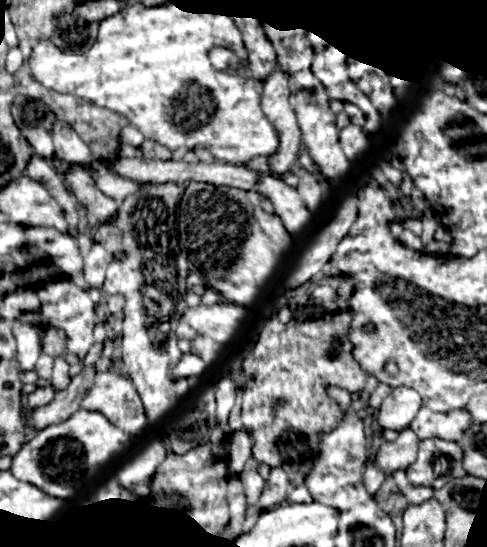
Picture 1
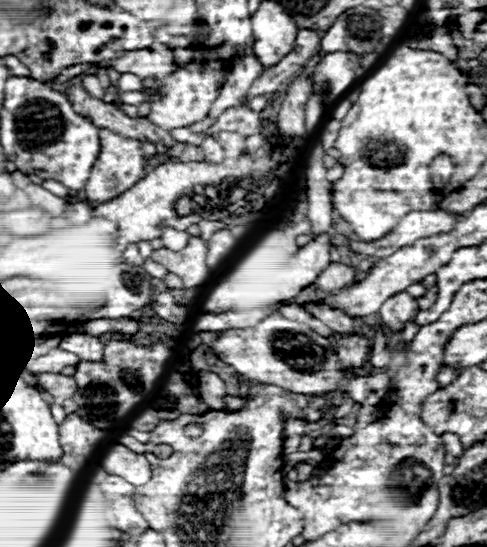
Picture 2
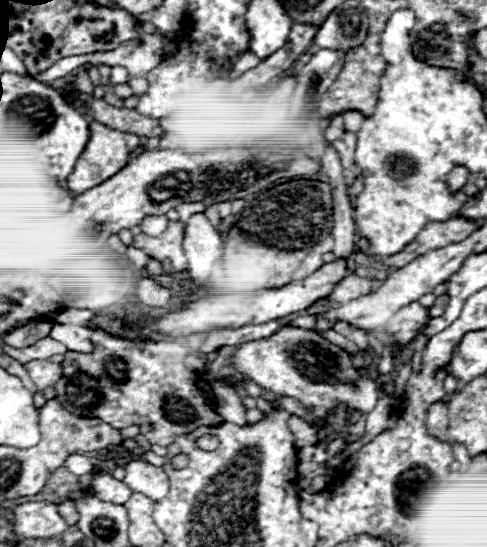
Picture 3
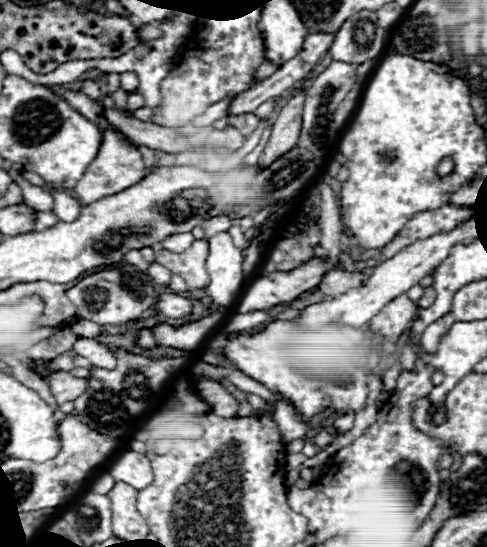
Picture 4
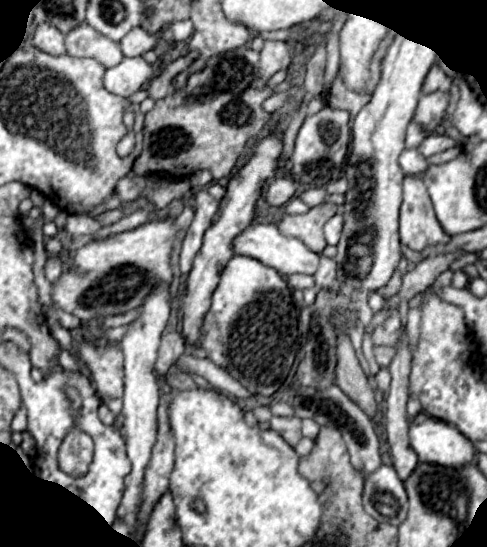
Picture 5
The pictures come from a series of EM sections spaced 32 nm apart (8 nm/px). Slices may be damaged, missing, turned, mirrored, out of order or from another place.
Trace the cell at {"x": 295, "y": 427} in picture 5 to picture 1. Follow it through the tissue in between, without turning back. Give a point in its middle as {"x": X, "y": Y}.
{"x": 152, "y": 149}

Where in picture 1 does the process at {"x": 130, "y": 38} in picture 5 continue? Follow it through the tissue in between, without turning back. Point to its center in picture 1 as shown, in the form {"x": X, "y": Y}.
{"x": 400, "y": 454}

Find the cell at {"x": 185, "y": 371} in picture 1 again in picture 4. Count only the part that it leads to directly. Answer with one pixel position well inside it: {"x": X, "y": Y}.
{"x": 178, "y": 244}

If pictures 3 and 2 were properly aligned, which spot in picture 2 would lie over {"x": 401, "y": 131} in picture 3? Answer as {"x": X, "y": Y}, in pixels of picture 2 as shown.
{"x": 384, "y": 119}

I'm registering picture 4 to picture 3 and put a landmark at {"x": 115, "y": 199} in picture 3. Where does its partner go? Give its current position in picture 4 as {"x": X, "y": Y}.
{"x": 133, "y": 212}

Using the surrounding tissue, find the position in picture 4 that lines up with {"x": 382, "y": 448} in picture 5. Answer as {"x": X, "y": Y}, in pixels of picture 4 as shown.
{"x": 321, "y": 70}

